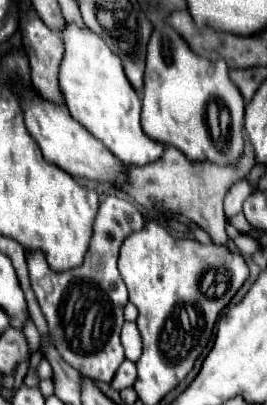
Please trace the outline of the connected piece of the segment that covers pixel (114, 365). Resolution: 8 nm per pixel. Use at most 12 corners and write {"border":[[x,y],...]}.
{"border":[[128,198],[100,204],[90,250],[62,282],[28,254],[50,340],[84,378],[124,362],[128,302],[118,272],[144,228]]}

